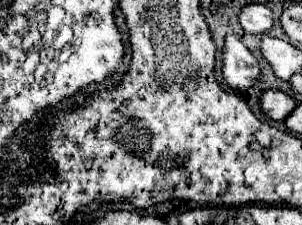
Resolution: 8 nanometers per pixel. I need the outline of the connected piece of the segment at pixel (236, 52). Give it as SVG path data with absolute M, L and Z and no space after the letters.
M236 35L224 37L222 47L222 77L232 89L248 89L260 77L260 67L254 55Z

